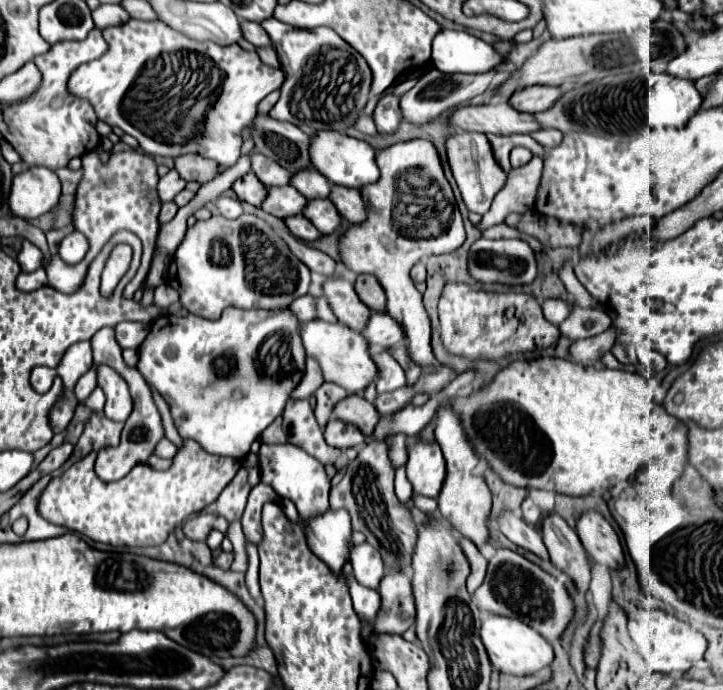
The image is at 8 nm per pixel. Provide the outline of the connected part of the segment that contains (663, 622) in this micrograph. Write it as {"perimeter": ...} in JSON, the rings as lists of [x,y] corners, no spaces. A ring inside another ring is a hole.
{"perimeter":[[[637,608],[635,614],[629,614],[629,638],[637,644],[639,654],[649,664],[651,670],[661,674],[683,674],[687,672],[695,660],[701,660],[707,650],[707,638],[691,628],[687,622],[681,622],[673,614],[651,608]]]}

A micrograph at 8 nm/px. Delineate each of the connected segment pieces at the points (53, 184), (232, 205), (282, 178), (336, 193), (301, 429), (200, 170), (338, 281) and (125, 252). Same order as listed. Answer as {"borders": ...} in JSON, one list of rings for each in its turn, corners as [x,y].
{"borders":[[[[43,166],[27,168],[13,178],[9,208],[19,218],[35,220],[51,212],[59,204],[59,196],[61,182],[53,170]]],[[[219,196],[219,198],[215,200],[215,204],[217,204],[219,212],[221,212],[225,218],[237,218],[237,216],[245,214],[245,210],[243,210],[241,202],[239,202],[239,200],[235,200],[235,198],[229,198],[229,196]]],[[[253,154],[251,158],[253,162],[253,174],[257,174],[257,178],[265,184],[265,186],[287,186],[291,184],[291,172],[281,168],[279,164],[275,164],[273,160],[269,160],[263,154]]],[[[333,186],[331,188],[331,202],[337,206],[341,216],[349,224],[361,224],[363,220],[367,220],[367,208],[365,208],[365,202],[361,200],[359,190]]],[[[291,398],[287,402],[285,414],[283,414],[283,430],[291,444],[303,448],[307,454],[311,454],[319,462],[323,464],[333,462],[337,468],[343,468],[341,450],[331,448],[325,442],[309,400]]],[[[185,154],[185,156],[175,158],[175,170],[187,182],[207,184],[207,182],[217,178],[219,164],[215,160],[207,160],[207,158],[197,156],[197,154]]],[[[333,274],[323,282],[323,296],[327,298],[333,314],[337,316],[337,320],[353,330],[363,330],[371,310],[359,300],[353,284],[341,276],[341,274]]],[[[119,244],[115,246],[115,250],[111,252],[105,270],[103,270],[103,278],[101,278],[101,294],[105,298],[109,298],[115,290],[115,286],[119,284],[119,278],[127,272],[131,262],[131,248],[127,244]]]]}

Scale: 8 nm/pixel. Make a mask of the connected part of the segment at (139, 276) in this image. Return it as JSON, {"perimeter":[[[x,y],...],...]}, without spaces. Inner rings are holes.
{"perimeter":[[[135,150],[113,152],[107,164],[103,164],[95,152],[85,154],[81,160],[83,160],[85,174],[77,188],[73,220],[75,220],[75,228],[81,230],[89,238],[91,246],[89,246],[87,256],[77,264],[67,266],[67,264],[63,264],[63,260],[59,256],[53,256],[51,262],[47,262],[47,266],[45,266],[45,272],[49,276],[49,286],[53,286],[55,290],[65,292],[65,294],[69,294],[71,290],[75,292],[79,282],[83,282],[89,264],[101,252],[101,248],[105,246],[111,236],[119,230],[129,230],[129,232],[137,234],[143,242],[143,258],[141,258],[139,270],[135,274],[135,278],[125,286],[125,296],[133,298],[149,272],[149,264],[151,264],[151,256],[153,256],[157,232],[159,232],[158,217],[161,200],[157,196],[157,180],[159,180],[157,164],[153,162],[151,156],[139,154]]]}

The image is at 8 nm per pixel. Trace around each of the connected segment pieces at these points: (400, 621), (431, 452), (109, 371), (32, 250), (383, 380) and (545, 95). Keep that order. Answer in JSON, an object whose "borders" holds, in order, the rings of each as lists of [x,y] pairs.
{"borders":[[[[391,570],[379,584],[381,610],[375,620],[375,632],[403,634],[415,620],[415,600],[411,580],[403,570]]],[[[409,438],[405,468],[417,494],[437,498],[445,480],[445,458],[435,440]]],[[[101,366],[99,372],[99,386],[103,388],[107,402],[105,402],[105,416],[115,422],[125,422],[131,414],[131,394],[127,382],[109,366]]],[[[24,239],[22,248],[17,256],[17,262],[23,272],[35,272],[43,267],[43,253],[35,245]]],[[[381,350],[379,354],[375,354],[373,362],[379,372],[377,392],[393,392],[393,390],[405,386],[405,372],[387,350]]],[[[533,86],[517,92],[509,102],[519,110],[519,112],[545,112],[549,110],[559,96],[563,96],[561,88],[549,88],[549,86]]]]}

